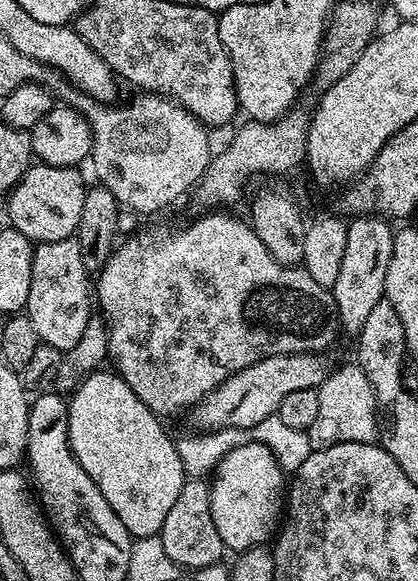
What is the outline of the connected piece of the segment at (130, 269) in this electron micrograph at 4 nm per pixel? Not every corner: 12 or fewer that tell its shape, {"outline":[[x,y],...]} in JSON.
{"outline":[[244,218],[140,228],[93,285],[163,419],[323,353],[330,288]]}

